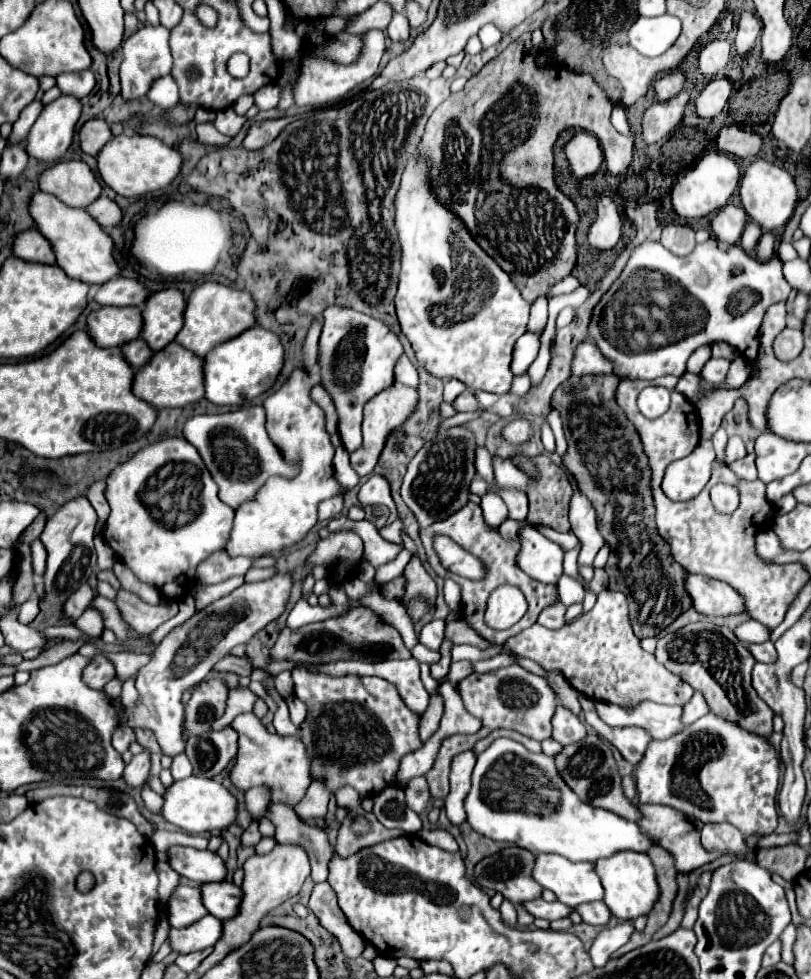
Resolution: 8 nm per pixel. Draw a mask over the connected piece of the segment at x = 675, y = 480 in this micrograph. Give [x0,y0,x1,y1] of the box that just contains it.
[662,440,714,500]

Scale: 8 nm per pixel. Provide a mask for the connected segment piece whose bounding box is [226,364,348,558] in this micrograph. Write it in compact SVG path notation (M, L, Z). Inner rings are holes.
M298 364L288 380L264 400L264 410L268 416L266 430L282 454L290 458L290 462L300 462L300 474L296 478L270 478L258 490L252 502L246 502L236 510L230 542L226 542L230 556L260 558L264 554L294 546L318 522L318 504L326 498L348 492L348 488L334 478L334 446L330 442L330 434L326 432L326 414L310 398L310 390L316 384L320 384L318 364L312 366L312 370L306 370L302 364Z

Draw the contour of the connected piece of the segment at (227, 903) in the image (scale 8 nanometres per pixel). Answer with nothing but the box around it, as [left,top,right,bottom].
[200,880,240,920]

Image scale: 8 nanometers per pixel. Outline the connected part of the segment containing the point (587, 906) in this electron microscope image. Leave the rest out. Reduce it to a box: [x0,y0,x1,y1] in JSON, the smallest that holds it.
[576,902,612,926]

